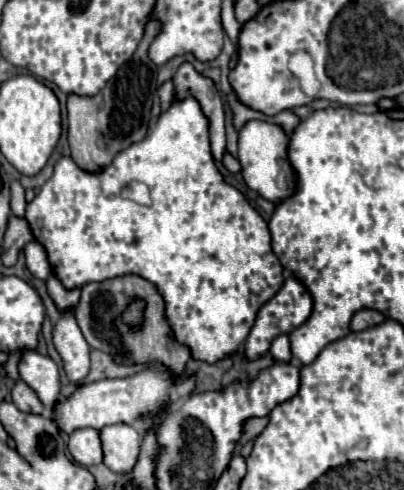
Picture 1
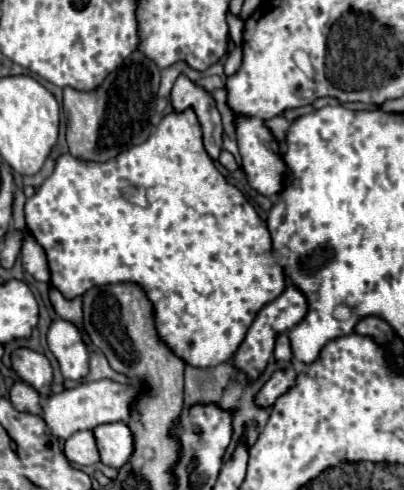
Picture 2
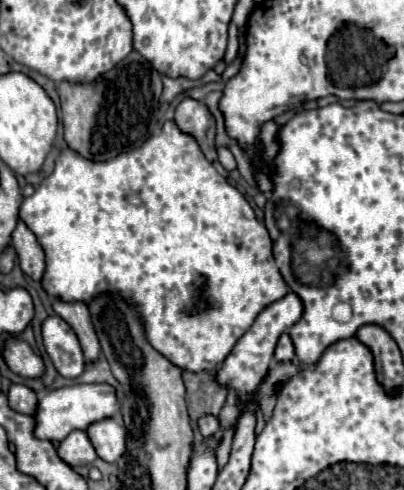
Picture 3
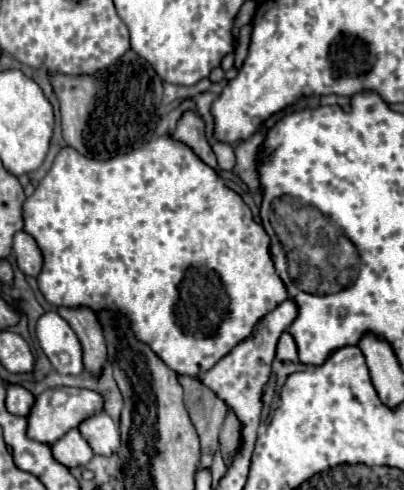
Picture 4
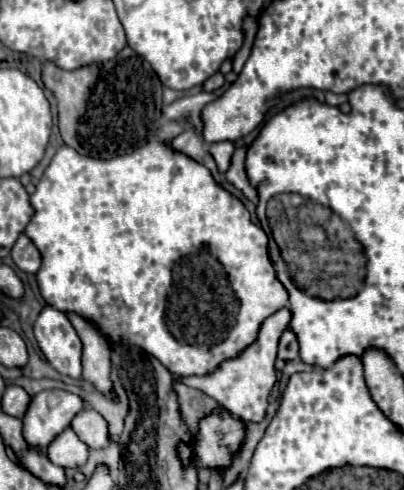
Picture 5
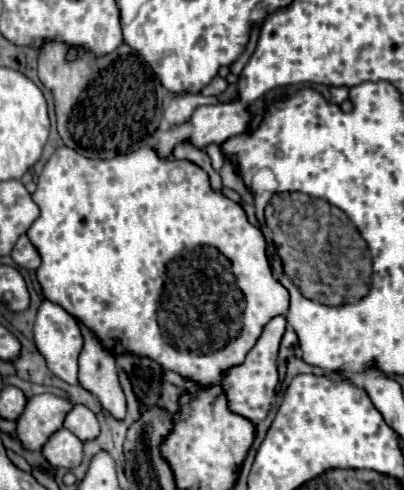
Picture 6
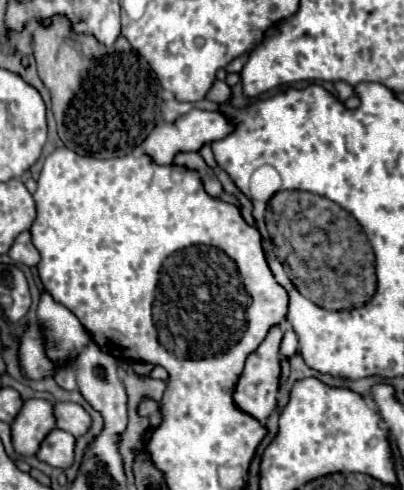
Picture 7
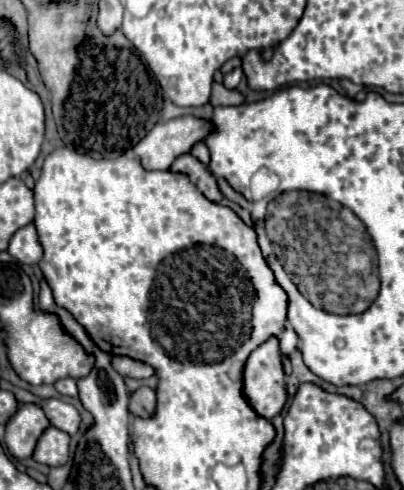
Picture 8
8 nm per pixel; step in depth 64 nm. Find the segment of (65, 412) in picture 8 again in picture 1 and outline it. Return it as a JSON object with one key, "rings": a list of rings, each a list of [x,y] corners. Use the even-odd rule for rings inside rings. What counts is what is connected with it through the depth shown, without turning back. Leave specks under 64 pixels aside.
{"rings":[[[112,424],[100,428],[100,442],[104,448],[104,464],[114,472],[128,472],[136,464],[142,434],[130,424]]]}

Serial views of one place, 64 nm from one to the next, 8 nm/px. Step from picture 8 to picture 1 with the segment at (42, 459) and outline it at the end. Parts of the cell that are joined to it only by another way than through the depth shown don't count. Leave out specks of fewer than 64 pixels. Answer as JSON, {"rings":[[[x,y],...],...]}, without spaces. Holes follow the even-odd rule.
{"rings":[[[94,428],[74,430],[68,440],[68,452],[82,466],[100,464],[102,462],[102,446],[100,446],[98,430],[94,430]]]}

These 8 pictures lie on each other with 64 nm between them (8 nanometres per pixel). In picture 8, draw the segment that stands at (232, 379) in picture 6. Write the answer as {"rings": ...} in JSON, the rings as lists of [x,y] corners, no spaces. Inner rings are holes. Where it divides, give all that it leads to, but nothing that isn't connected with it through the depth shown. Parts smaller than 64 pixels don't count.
{"rings":[[[270,338],[250,354],[244,368],[244,394],[252,408],[268,420],[282,412],[288,392],[276,338]]]}

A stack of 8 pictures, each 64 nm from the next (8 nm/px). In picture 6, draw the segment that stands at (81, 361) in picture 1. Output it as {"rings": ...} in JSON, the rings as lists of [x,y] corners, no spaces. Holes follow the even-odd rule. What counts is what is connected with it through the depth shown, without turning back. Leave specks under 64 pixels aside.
{"rings":[[[44,300],[38,308],[36,314],[36,324],[34,324],[34,340],[36,340],[36,348],[38,352],[46,358],[46,364],[50,368],[50,372],[54,376],[58,376],[60,380],[64,380],[66,384],[78,384],[78,354],[82,350],[84,338],[80,332],[80,324],[74,316],[70,316],[64,308],[60,308],[58,304],[52,304],[50,300]]]}

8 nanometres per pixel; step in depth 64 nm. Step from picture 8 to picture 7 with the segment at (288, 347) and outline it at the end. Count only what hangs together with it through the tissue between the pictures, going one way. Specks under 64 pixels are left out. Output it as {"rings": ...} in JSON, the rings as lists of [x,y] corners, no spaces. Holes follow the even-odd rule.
{"rings":[[[284,324],[282,328],[284,328],[284,338],[282,338],[282,344],[280,344],[280,354],[292,356],[292,354],[298,352],[298,336],[288,324]]]}

